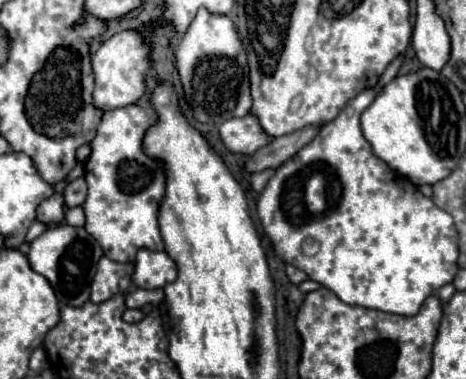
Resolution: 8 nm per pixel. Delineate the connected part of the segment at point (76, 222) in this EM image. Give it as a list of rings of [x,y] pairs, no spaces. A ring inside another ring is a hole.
[[[78,206],[78,208],[70,208],[66,212],[66,224],[70,226],[84,226],[84,210]]]

